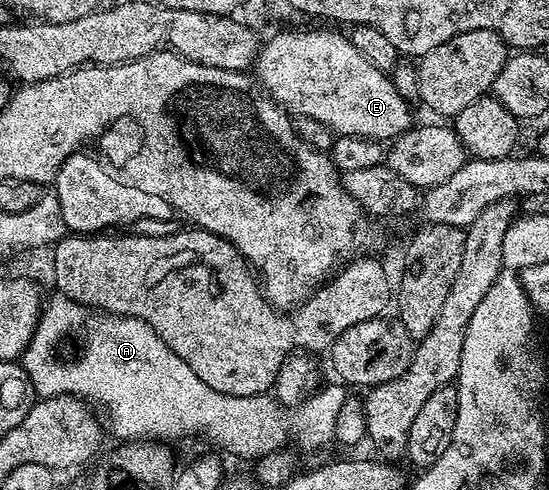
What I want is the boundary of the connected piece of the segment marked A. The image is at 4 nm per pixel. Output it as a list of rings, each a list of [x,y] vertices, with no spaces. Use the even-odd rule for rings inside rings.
[[[64,295],[56,296],[57,297],[51,298],[50,301],[48,298],[48,300],[44,302],[41,317],[37,320],[37,329],[33,332],[33,337],[30,339],[29,345],[26,347],[23,354],[25,373],[29,377],[30,383],[33,384],[33,392],[38,398],[64,397],[66,395],[70,397],[80,397],[82,401],[88,403],[90,406],[96,407],[102,414],[105,412],[106,415],[109,416],[109,425],[113,428],[114,435],[121,437],[117,439],[120,439],[122,442],[136,441],[138,439],[169,439],[165,437],[181,437],[185,433],[202,433],[203,436],[210,437],[213,441],[218,441],[223,448],[230,449],[230,451],[237,457],[254,457],[254,459],[260,459],[267,455],[271,455],[277,450],[284,450],[286,446],[289,445],[287,443],[292,437],[297,437],[298,443],[305,449],[317,449],[320,445],[325,445],[328,441],[332,442],[334,440],[333,432],[337,426],[339,411],[343,407],[343,403],[347,400],[347,393],[345,393],[347,392],[347,389],[344,384],[336,383],[337,385],[329,385],[326,389],[321,390],[318,388],[316,392],[304,402],[303,408],[300,410],[302,413],[299,414],[298,417],[293,414],[296,412],[282,407],[272,396],[269,395],[258,395],[255,397],[223,395],[219,391],[215,391],[215,387],[207,387],[207,383],[203,383],[203,379],[199,379],[199,375],[195,375],[195,371],[191,371],[191,367],[187,367],[187,363],[183,363],[183,359],[179,359],[179,355],[175,355],[175,351],[171,351],[171,347],[167,347],[167,343],[163,343],[163,339],[160,335],[143,319],[139,319],[138,317],[124,317],[118,313],[102,313],[100,311],[94,311],[85,308],[83,305],[77,304],[77,302],[71,300],[70,297]],[[65,333],[74,333],[75,336],[81,337],[81,354],[79,354],[74,361],[60,361],[60,359],[57,358],[57,344],[64,339]]]

